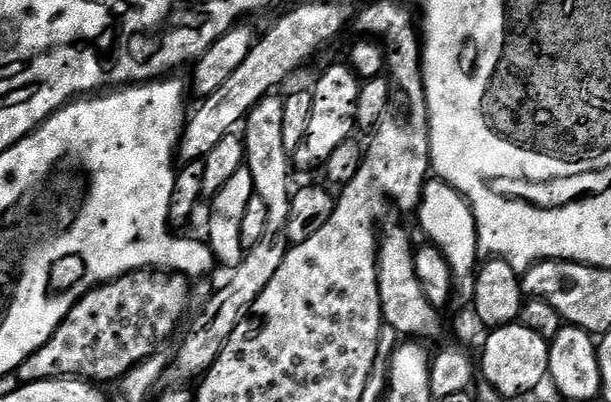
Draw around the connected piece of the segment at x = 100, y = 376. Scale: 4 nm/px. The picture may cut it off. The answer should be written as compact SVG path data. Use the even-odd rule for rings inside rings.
M146 269L91 287L91 291L72 308L55 335L19 365L17 377L20 383L41 382L44 378L81 378L95 384L118 383L134 366L156 353L162 347L159 345L174 332L175 325L182 320L191 302L190 285L192 283L182 274Z

